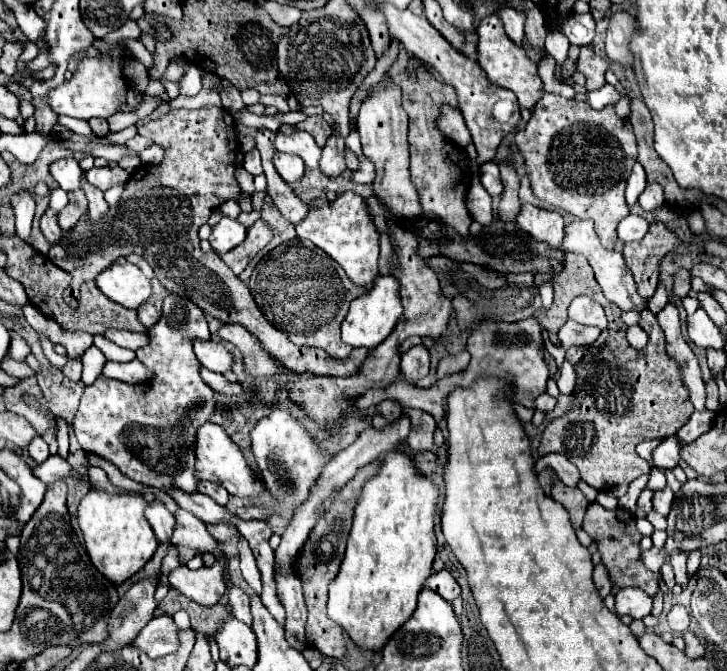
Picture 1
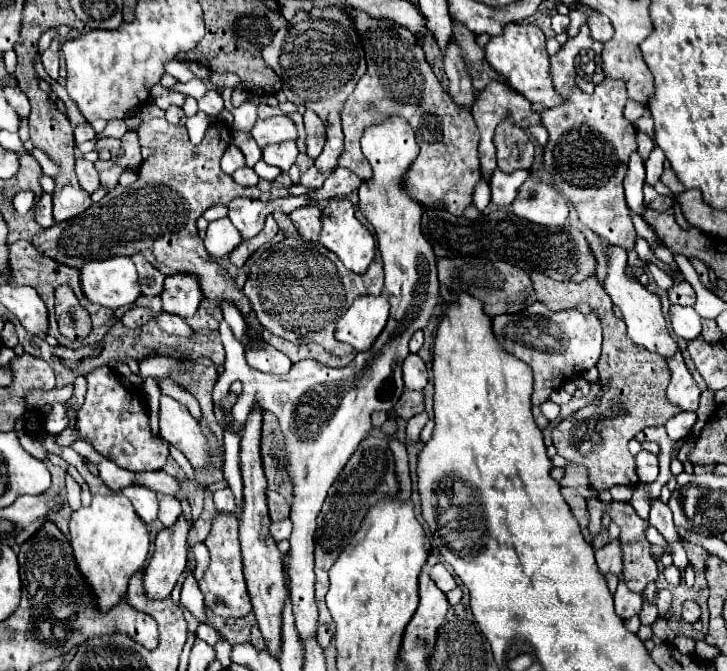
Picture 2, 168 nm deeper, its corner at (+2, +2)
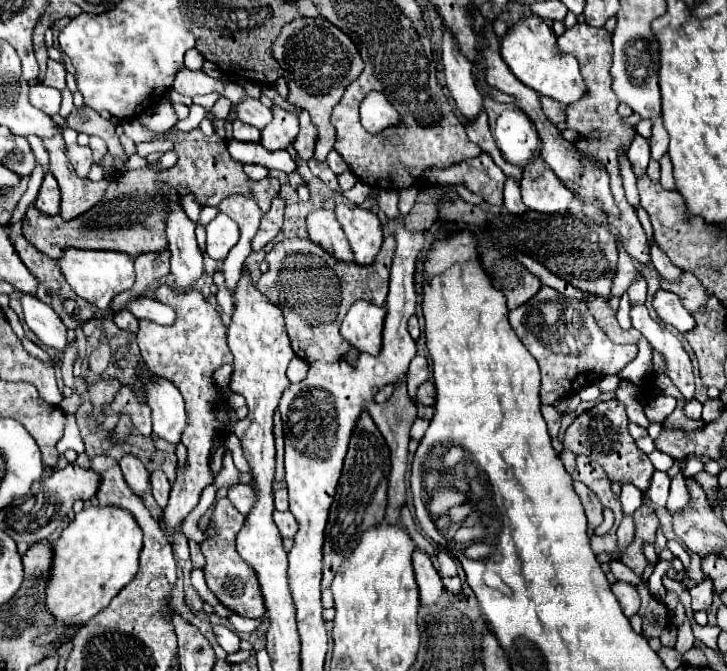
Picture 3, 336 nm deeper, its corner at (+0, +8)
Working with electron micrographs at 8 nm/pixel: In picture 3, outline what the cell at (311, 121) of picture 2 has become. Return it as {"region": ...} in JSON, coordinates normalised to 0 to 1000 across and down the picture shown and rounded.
{"region":[[[415,164],[410,170],[410,176],[413,176],[413,197],[410,197],[407,209],[402,212],[402,218],[407,221],[407,227],[415,238],[426,238],[432,230],[435,194],[432,194],[432,185],[426,182],[426,170],[421,170],[421,164]]]}

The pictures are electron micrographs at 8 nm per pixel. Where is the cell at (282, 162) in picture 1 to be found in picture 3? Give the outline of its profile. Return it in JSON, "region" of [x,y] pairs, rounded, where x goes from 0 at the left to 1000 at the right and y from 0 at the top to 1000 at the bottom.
{"region":[[[374,158],[374,182],[360,194],[358,215],[369,224],[391,224],[410,200],[410,176],[404,167],[396,167],[385,158]]]}

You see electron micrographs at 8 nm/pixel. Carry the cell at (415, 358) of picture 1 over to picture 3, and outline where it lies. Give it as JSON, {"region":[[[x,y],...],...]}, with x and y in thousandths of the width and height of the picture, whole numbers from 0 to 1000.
{"region":[[[572,531],[564,539],[564,548],[561,548],[561,557],[558,560],[561,560],[561,590],[569,596],[575,575],[580,575],[589,566],[589,560],[591,560],[589,537],[583,531]]]}

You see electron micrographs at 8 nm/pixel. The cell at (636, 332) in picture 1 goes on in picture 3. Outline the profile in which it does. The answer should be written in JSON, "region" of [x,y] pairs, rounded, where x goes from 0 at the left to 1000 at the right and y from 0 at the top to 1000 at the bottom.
{"region":[[[886,453],[869,456],[869,486],[900,516],[900,522],[913,534],[913,554],[922,560],[924,572],[938,584],[938,590],[949,599],[955,596],[955,557],[949,531],[938,519],[938,510],[919,495],[908,480],[902,480]]]}

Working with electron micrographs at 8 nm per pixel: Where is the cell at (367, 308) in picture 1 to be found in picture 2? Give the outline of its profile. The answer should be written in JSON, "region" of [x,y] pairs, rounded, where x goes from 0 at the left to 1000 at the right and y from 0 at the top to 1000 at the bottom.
{"region":[[[531,438],[492,441],[479,465],[465,477],[462,507],[481,513],[487,522],[506,522],[531,486],[536,450]]]}

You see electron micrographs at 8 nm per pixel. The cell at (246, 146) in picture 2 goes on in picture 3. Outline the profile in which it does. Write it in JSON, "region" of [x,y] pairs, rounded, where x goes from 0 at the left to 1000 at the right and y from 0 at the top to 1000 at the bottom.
{"region":[[[322,179],[322,206],[336,209],[336,212],[355,212],[358,209],[358,194],[349,188],[338,188],[336,182]]]}

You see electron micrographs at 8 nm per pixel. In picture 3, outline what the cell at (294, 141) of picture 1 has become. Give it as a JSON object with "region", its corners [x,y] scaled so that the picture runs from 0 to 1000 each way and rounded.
{"region":[[[338,143],[330,155],[325,155],[325,176],[360,194],[371,182],[374,167],[358,149],[349,149],[349,146]]]}

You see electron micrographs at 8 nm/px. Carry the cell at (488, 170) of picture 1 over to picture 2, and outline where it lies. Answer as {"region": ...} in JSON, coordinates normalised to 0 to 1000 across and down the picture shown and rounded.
{"region":[[[680,253],[674,265],[674,283],[677,283],[677,301],[685,307],[699,307],[713,289],[713,280],[726,265],[726,253],[710,253],[704,259],[693,259],[691,253]]]}

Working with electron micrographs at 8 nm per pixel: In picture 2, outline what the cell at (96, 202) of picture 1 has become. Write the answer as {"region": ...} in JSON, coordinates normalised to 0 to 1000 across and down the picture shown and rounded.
{"region":[[[110,235],[105,238],[105,262],[107,262],[107,271],[110,277],[118,283],[118,286],[132,286],[138,280],[138,271],[135,271],[135,256],[129,250],[127,241]]]}

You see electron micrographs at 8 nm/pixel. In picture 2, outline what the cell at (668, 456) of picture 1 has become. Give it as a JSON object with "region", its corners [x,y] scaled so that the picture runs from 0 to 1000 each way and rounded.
{"region":[[[935,614],[935,617],[930,617],[916,632],[916,644],[919,644],[922,656],[927,656],[927,659],[938,656],[949,644],[949,638],[952,638],[955,629],[957,629],[957,617],[955,614]]]}

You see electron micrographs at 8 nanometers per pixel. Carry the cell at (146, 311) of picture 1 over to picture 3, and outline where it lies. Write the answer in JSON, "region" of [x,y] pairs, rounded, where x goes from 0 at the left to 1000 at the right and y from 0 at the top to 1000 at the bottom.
{"region":[[[176,462],[160,465],[157,480],[160,480],[162,489],[168,489],[173,495],[190,495],[190,474],[184,474],[184,468],[179,468]]]}

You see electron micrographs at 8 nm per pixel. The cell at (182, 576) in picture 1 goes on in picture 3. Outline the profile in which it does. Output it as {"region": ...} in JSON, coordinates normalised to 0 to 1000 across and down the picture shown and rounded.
{"region":[[[303,742],[294,754],[292,763],[292,775],[294,784],[300,790],[300,796],[289,805],[281,805],[275,811],[281,829],[283,829],[283,846],[281,846],[281,858],[283,858],[283,870],[292,879],[292,885],[319,912],[330,915],[330,918],[341,918],[341,921],[358,921],[366,915],[366,903],[360,894],[360,882],[355,873],[355,861],[349,855],[349,846],[338,844],[338,838],[330,832],[330,826],[325,823],[325,796],[336,781],[336,769],[319,754],[319,748],[314,742]]]}

